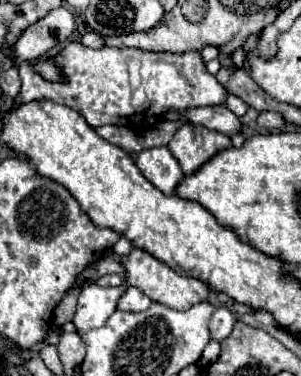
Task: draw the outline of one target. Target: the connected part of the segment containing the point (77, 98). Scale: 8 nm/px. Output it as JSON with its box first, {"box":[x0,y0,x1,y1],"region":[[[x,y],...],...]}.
{"box":[18,40,226,132],"region":[[[74,40],[68,46],[64,46],[58,54],[54,54],[52,62],[60,68],[64,82],[48,82],[34,70],[34,64],[30,62],[18,64],[18,72],[22,78],[20,100],[30,102],[30,100],[46,98],[46,100],[70,106],[72,110],[80,112],[92,128],[98,128],[104,124],[118,124],[134,132],[140,132],[140,130],[148,130],[150,124],[162,120],[164,114],[170,112],[170,108],[176,112],[184,112],[190,108],[224,104],[224,98],[226,98],[224,86],[216,80],[214,74],[206,70],[206,62],[198,50],[184,52],[184,54],[170,54],[170,52],[146,52],[140,48],[112,48],[112,46],[86,48],[78,40]]]}

